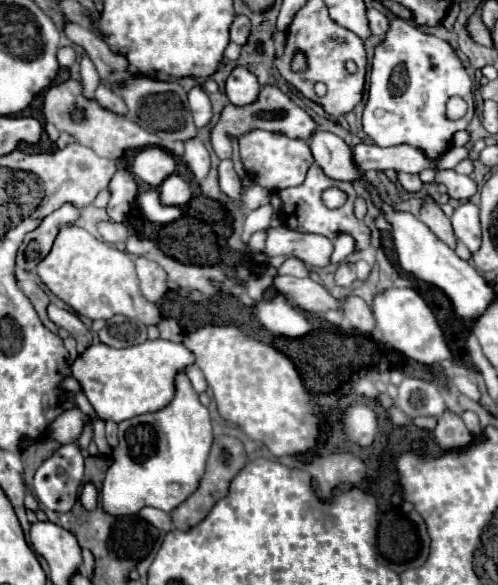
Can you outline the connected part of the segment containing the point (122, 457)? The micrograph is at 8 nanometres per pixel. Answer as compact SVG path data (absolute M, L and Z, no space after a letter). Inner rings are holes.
M184 372L176 374L174 384L176 384L176 394L168 406L150 414L134 416L118 424L118 446L112 448L112 464L106 472L102 486L102 508L112 516L132 516L138 514L144 506L154 506L164 512L170 512L194 492L198 480L204 474L206 458L212 446L210 414L208 408L202 406L196 390L192 388Z

